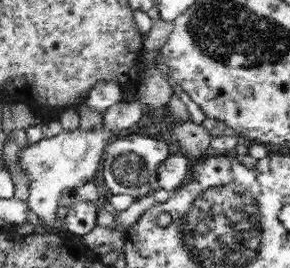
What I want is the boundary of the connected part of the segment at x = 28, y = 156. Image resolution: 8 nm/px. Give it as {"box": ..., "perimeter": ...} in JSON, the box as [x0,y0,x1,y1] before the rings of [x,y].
{"box":[19,123,117,228],"perimeter":[[[106,123],[99,129],[77,128],[71,132],[62,131],[60,134],[42,140],[23,148],[19,157],[19,167],[29,175],[28,207],[32,209],[45,225],[57,225],[65,228],[64,222],[57,219],[56,211],[59,206],[59,196],[63,191],[73,191],[94,179],[104,148],[117,136]]]}

